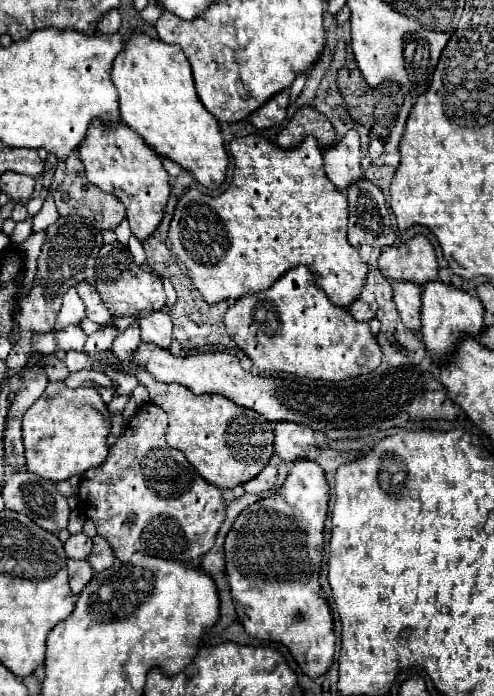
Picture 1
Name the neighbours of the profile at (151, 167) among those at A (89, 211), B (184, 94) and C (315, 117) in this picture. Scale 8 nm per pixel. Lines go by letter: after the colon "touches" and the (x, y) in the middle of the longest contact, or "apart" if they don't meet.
A: touches (113, 195)
B: touches (142, 138)
C: apart

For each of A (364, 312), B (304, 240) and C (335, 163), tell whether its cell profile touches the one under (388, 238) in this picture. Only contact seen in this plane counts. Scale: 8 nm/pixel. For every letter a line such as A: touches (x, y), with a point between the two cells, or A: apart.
A: apart
B: touches (347, 222)
C: touches (353, 182)

